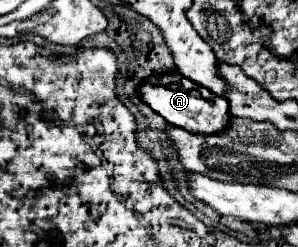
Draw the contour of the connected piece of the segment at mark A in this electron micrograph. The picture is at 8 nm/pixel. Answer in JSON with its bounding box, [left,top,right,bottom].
[137,73,231,135]

